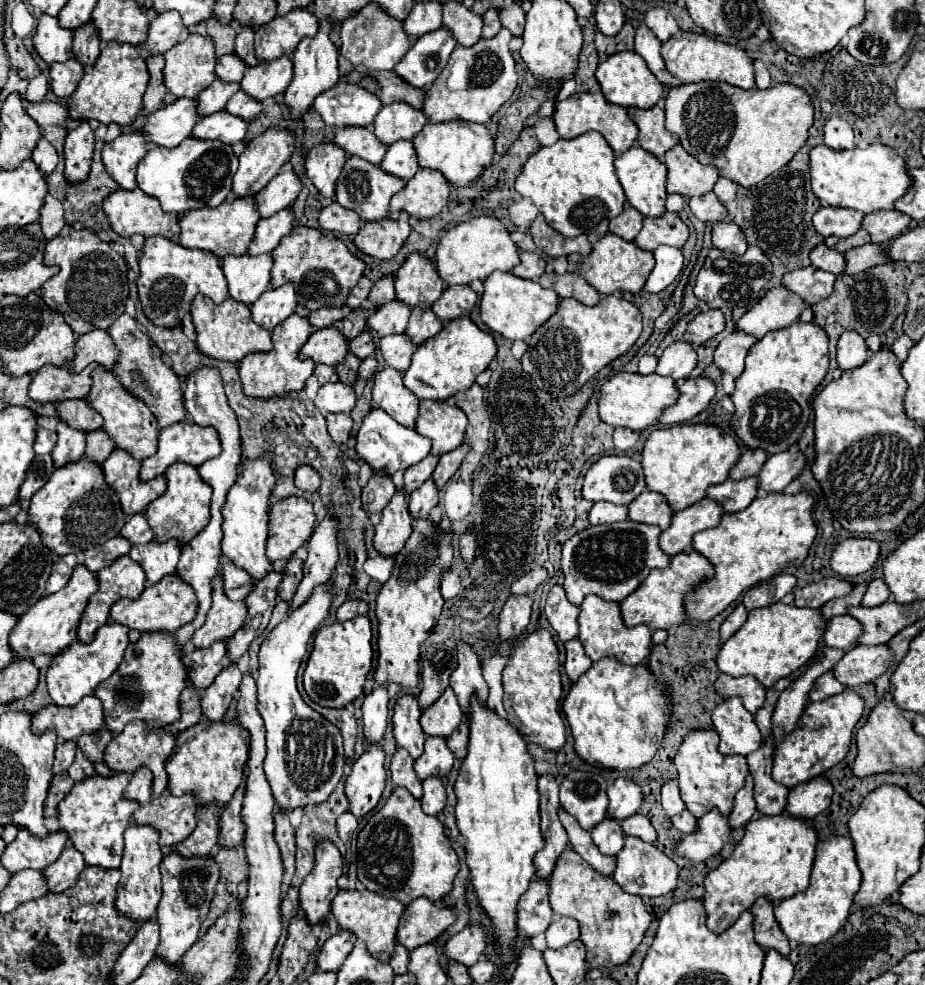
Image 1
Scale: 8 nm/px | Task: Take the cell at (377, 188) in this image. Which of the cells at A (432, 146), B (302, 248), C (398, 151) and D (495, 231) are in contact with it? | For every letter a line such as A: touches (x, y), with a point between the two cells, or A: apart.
A: apart
B: apart
C: touches (391, 173)
D: apart

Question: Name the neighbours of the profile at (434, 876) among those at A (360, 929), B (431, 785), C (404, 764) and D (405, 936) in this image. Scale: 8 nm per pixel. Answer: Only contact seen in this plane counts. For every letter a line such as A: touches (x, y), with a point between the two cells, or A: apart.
A: touches (387, 896)
B: touches (424, 811)
C: touches (408, 791)
D: touches (424, 897)

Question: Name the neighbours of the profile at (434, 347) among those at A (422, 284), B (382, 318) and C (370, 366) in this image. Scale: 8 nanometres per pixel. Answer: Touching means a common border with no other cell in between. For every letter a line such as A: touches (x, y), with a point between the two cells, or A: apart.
A: apart
B: apart
C: apart

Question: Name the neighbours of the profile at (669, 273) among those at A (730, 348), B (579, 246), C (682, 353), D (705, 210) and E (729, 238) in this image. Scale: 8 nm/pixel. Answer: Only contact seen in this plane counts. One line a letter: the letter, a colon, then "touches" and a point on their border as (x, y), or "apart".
A: apart
B: apart
C: apart
D: apart
E: apart

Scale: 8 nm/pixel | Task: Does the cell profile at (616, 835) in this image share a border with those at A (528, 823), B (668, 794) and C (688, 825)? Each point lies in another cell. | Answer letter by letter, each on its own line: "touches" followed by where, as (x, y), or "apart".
A: apart
B: apart
C: apart

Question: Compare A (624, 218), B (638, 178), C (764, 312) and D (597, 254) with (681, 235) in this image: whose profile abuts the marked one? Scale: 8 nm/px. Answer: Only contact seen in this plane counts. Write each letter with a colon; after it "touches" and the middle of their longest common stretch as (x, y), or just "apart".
A: touches (640, 229)
B: touches (654, 216)
C: apart
D: touches (641, 247)

